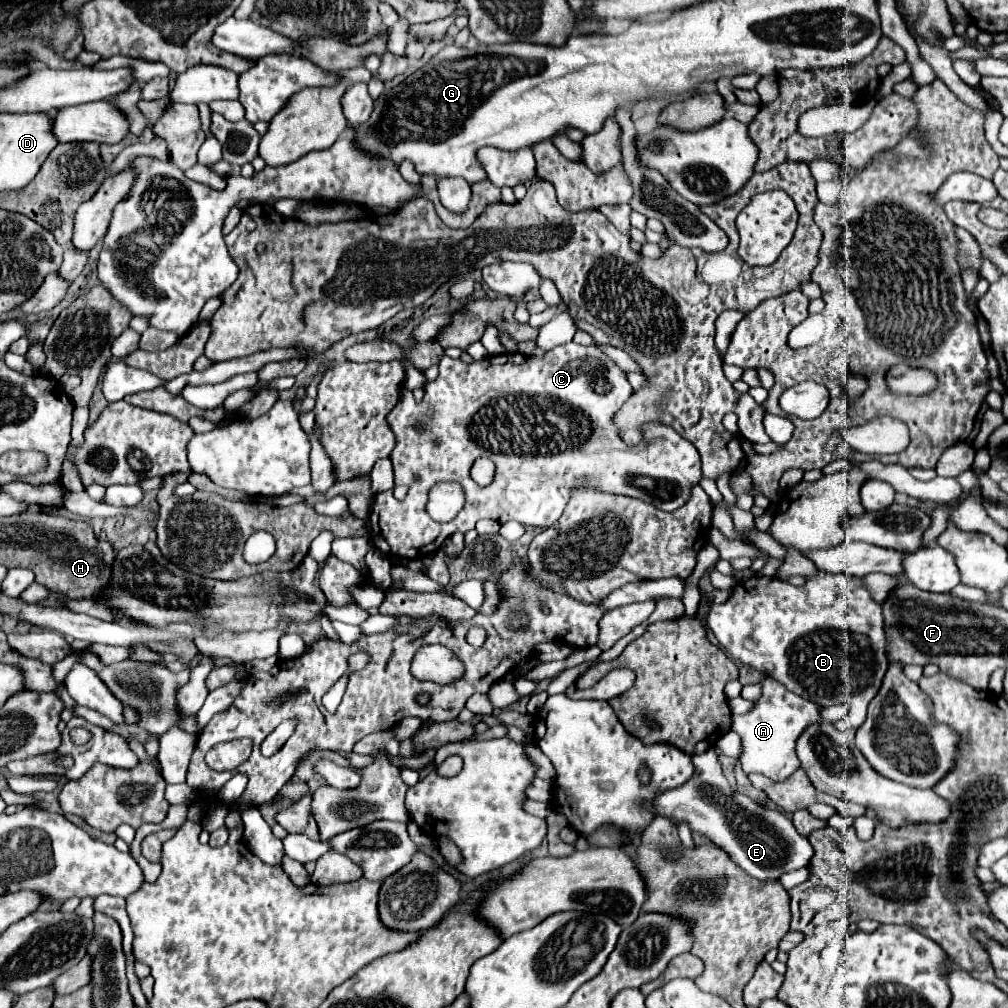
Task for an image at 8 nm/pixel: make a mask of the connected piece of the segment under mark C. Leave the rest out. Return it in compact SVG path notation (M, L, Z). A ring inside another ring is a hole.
M565 343L565 345L559 345L551 351L547 351L543 357L527 357L523 353L501 353L501 355L489 355L481 361L475 361L471 365L465 365L461 359L451 359L447 355L443 355L441 363L439 363L439 379L437 381L429 381L427 387L425 387L425 399L421 403L415 403L411 391L403 389L401 393L401 399L397 403L397 407L393 407L393 411L389 413L389 425L393 427L393 433L397 435L397 447L393 449L391 453L391 461L393 461L393 469L395 469L395 485L405 485L405 487L411 487L411 493L407 491L405 499L399 501L393 497L393 491L385 491L385 493L379 493L375 495L375 501L373 501L373 509L371 509L371 517L369 517L369 527L371 527L371 541L373 545L383 553L383 555L399 555L403 559L417 559L417 557L423 557L423 555L429 555L437 549L441 549L443 541L453 535L455 531L461 531L461 533L467 533L469 529L475 527L475 523L479 519L493 519L493 521L509 521L509 519L515 519L523 525L533 525L533 527L551 527L563 513L565 509L565 503L569 501L569 493L571 493L571 487L575 485L575 479L579 477L595 477L595 485L601 489L601 491L607 491L607 493L617 493L617 495L629 495L629 497L637 497L637 499L643 499L651 505L655 505L657 509L661 511L675 511L677 507L685 505L685 501L689 499L689 489L691 485L697 485L699 479L701 479L701 457L697 453L697 449L685 441L673 427L665 427L661 423L655 423L653 421L653 437L643 437L643 441L635 447L631 445L625 445L623 439L617 435L617 425L613 423L613 415L621 409L621 405L629 399L629 395L633 393L633 387L629 385L627 381L627 373L615 363L611 361L603 351L599 351L597 347L583 347L583 345L577 345L577 343ZM415 423L421 423L421 425L427 425L427 431L425 433L417 433L413 429ZM477 457L489 457L495 465L497 465L497 473L495 473L495 481L489 485L489 487L479 487L471 477L469 477L469 469L471 469L471 463L477 459ZM439 481L457 481L463 485L465 489L465 495L467 495L467 503L465 507L461 509L461 513L449 521L449 523L435 523L427 511L425 511L425 505L427 505L427 493L429 489L439 483Z

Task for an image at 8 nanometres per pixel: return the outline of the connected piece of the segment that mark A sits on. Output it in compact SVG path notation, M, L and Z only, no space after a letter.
M763 677L759 685L763 687L763 695L753 703L753 709L745 715L733 717L733 731L741 735L743 743L739 763L743 765L743 771L747 775L761 773L773 781L783 781L801 765L795 755L795 743L801 731L805 731L805 727L813 723L823 723L819 715L821 707L813 701L793 695L773 677Z

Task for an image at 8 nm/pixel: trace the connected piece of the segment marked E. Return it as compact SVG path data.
M713 749L693 755L695 773L681 787L659 793L649 809L655 817L671 819L675 825L687 823L691 833L703 835L713 845L727 851L727 855L737 863L747 875L761 881L775 881L783 873L807 867L813 857L813 847L807 837L799 835L793 821L779 809L761 805L747 795L731 789L723 775L719 757Z

